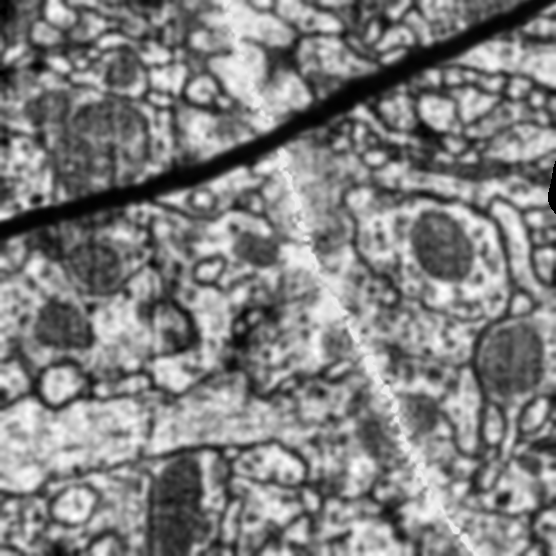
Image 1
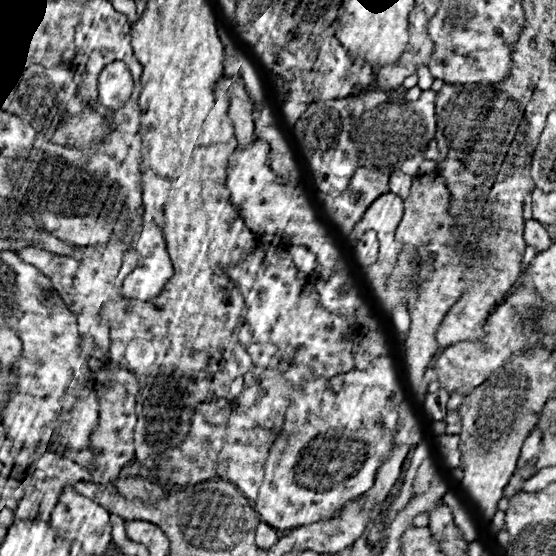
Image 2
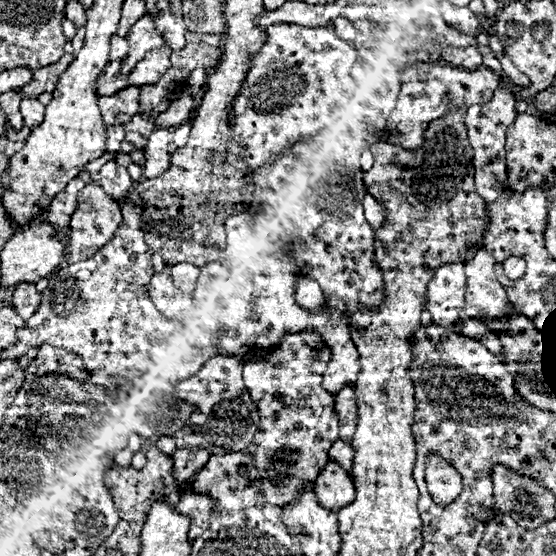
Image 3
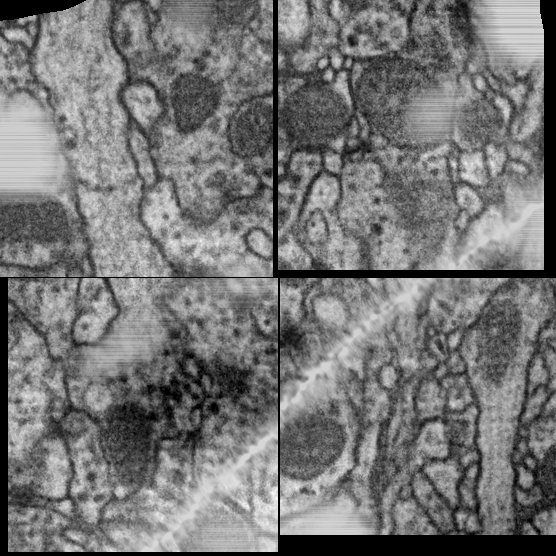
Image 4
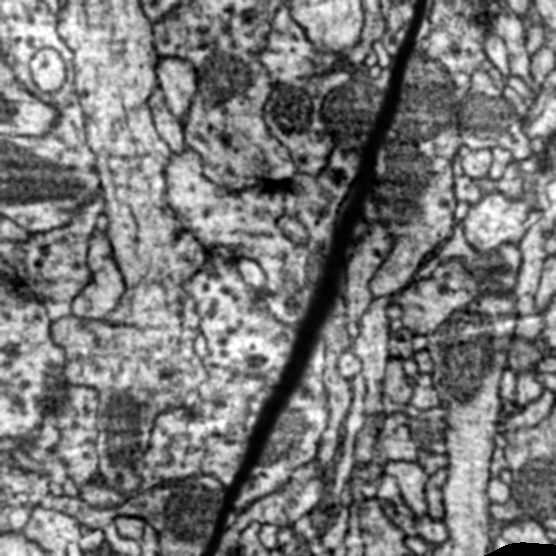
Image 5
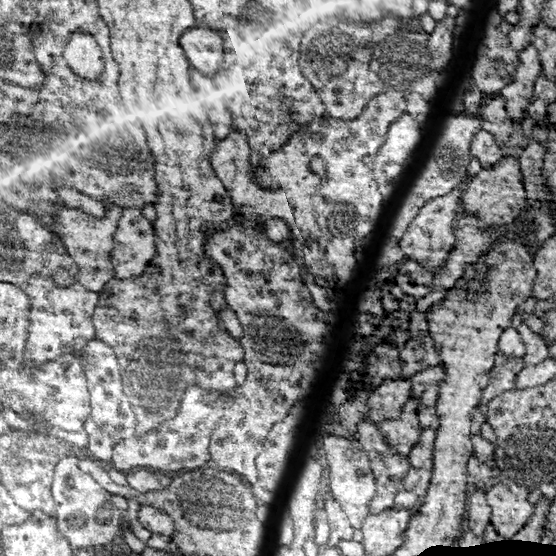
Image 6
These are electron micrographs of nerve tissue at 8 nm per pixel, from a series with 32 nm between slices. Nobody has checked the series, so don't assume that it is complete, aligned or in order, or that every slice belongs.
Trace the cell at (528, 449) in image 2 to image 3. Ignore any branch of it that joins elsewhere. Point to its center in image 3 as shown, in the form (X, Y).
(31, 110)

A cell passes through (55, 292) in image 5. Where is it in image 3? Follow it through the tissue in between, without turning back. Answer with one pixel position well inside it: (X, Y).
(484, 294)

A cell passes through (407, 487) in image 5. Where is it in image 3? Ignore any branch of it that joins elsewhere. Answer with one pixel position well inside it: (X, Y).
(143, 36)

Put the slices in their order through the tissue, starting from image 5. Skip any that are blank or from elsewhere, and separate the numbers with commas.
5, 2, 4, 1, 6, 3

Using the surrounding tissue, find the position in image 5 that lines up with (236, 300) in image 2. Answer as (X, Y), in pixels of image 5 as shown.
(189, 312)

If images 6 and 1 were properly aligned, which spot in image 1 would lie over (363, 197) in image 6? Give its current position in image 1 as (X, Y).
(232, 226)

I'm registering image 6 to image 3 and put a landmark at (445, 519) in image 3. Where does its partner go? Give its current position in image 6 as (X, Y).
(78, 24)

